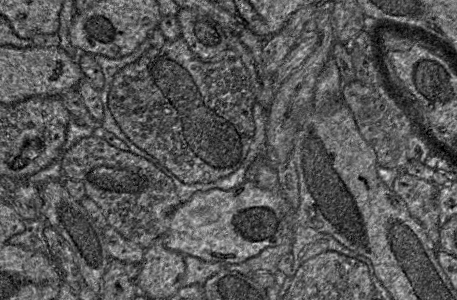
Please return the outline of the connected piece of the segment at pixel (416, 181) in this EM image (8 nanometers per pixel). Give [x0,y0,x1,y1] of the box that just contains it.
[392,171,439,220]

